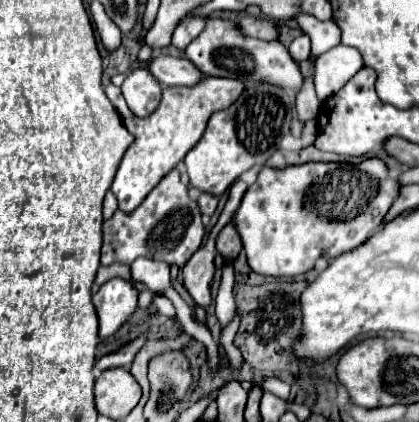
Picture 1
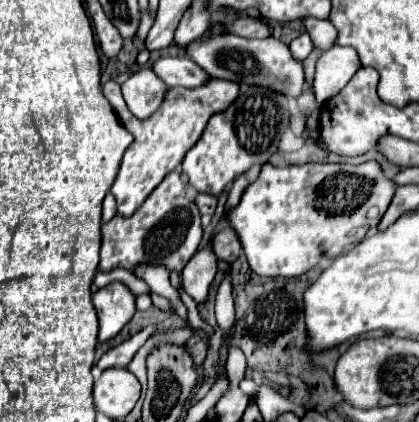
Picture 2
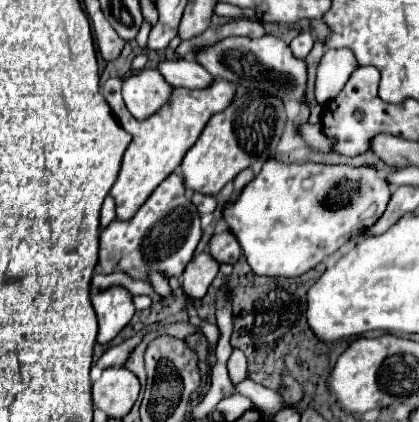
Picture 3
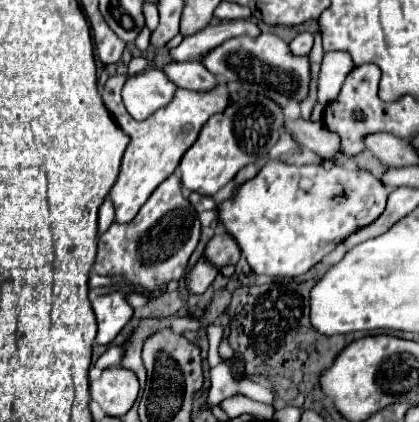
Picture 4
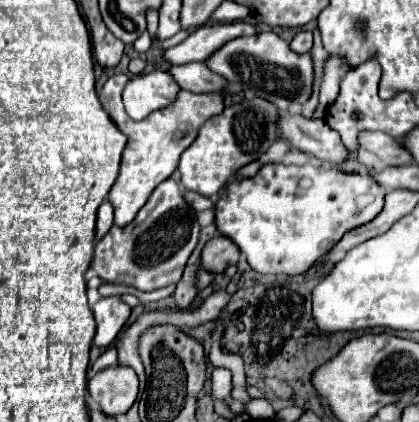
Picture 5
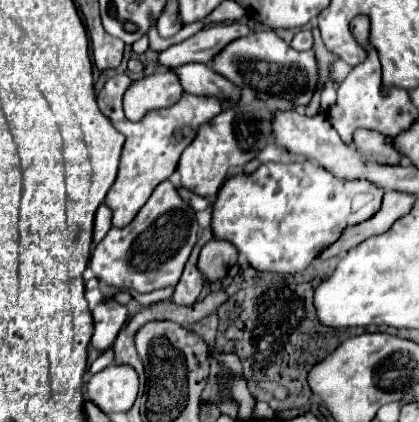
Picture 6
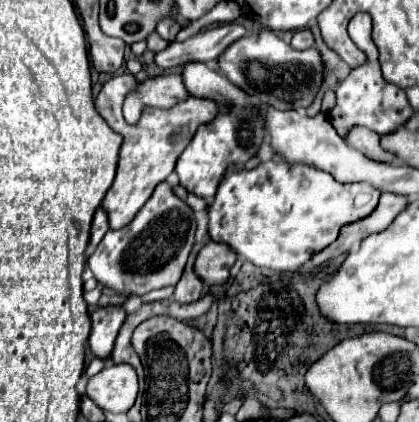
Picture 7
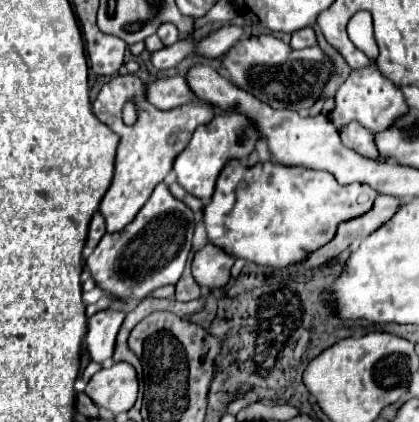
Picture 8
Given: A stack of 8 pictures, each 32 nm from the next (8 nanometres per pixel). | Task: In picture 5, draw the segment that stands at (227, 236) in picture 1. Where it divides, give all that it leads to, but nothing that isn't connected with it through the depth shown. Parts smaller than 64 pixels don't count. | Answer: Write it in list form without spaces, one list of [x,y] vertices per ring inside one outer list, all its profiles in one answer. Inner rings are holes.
[[[214,236],[202,250],[202,266],[214,274],[222,274],[226,266],[236,264],[240,256],[238,246],[226,236]]]

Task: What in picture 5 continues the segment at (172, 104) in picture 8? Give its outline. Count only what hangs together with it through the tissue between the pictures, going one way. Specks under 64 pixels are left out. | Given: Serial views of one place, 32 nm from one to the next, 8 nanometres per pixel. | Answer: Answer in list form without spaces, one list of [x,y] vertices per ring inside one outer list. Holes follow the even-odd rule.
[[[152,70],[148,74],[130,78],[122,92],[122,98],[128,116],[132,120],[144,120],[154,110],[172,104],[172,100],[176,100],[178,90],[180,86],[168,72]]]

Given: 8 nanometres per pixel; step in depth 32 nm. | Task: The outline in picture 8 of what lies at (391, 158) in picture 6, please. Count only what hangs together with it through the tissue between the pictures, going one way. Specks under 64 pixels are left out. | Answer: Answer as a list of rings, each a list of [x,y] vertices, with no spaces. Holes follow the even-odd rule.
[[[348,124],[342,132],[340,132],[340,138],[342,138],[342,142],[348,146],[348,148],[352,148],[352,150],[356,150],[356,152],[360,152],[362,156],[366,156],[366,158],[380,158],[380,152],[378,152],[378,148],[376,148],[376,142],[374,142],[374,132],[370,132],[368,128],[364,128],[364,126],[360,126],[360,124]]]

